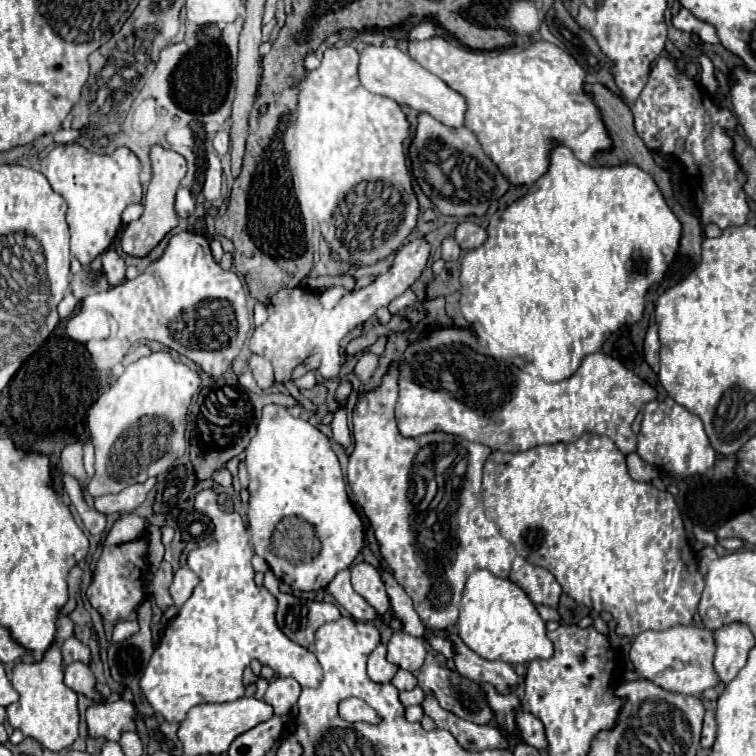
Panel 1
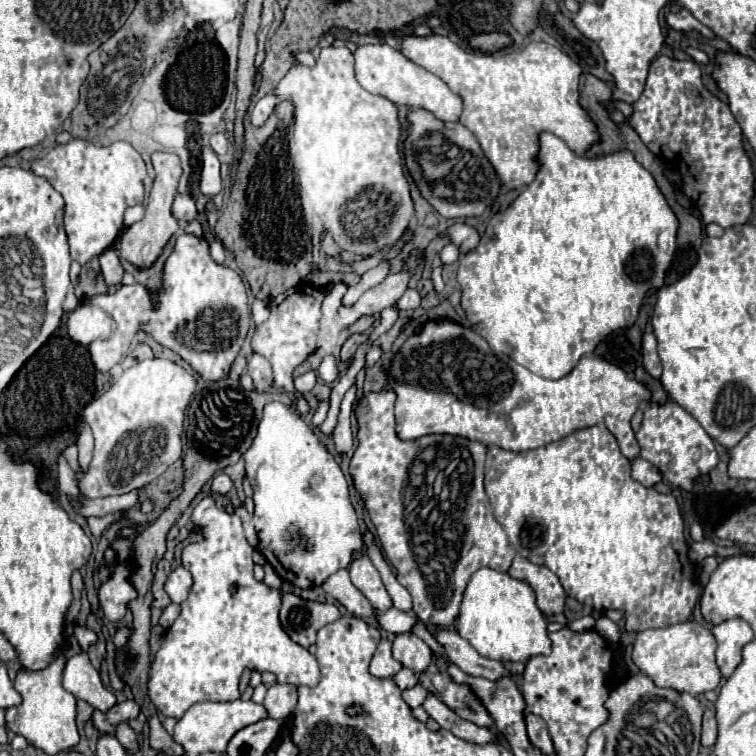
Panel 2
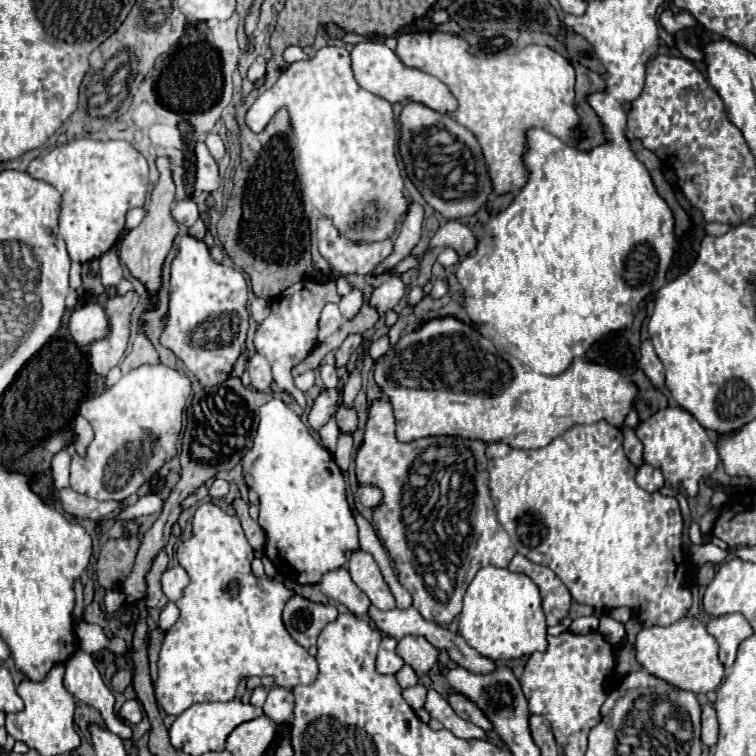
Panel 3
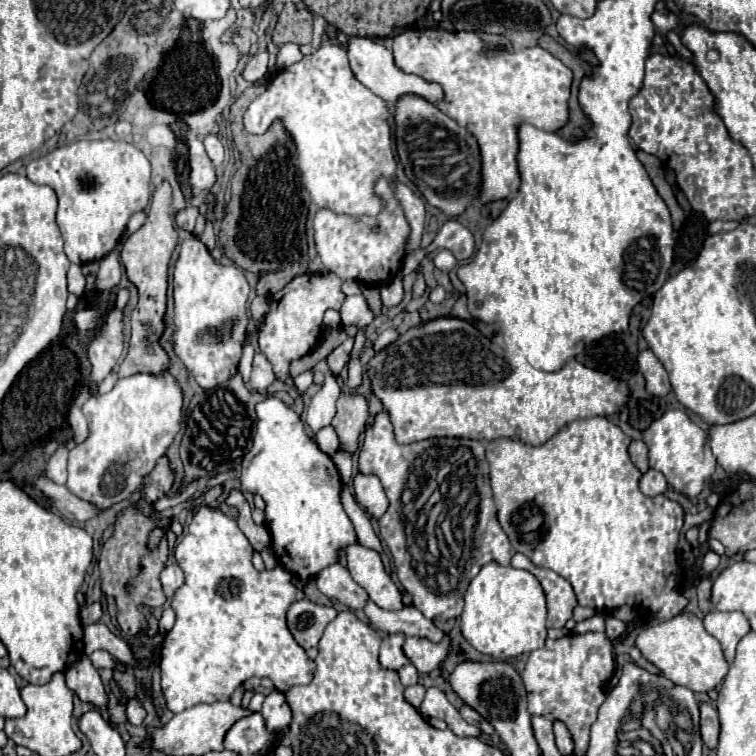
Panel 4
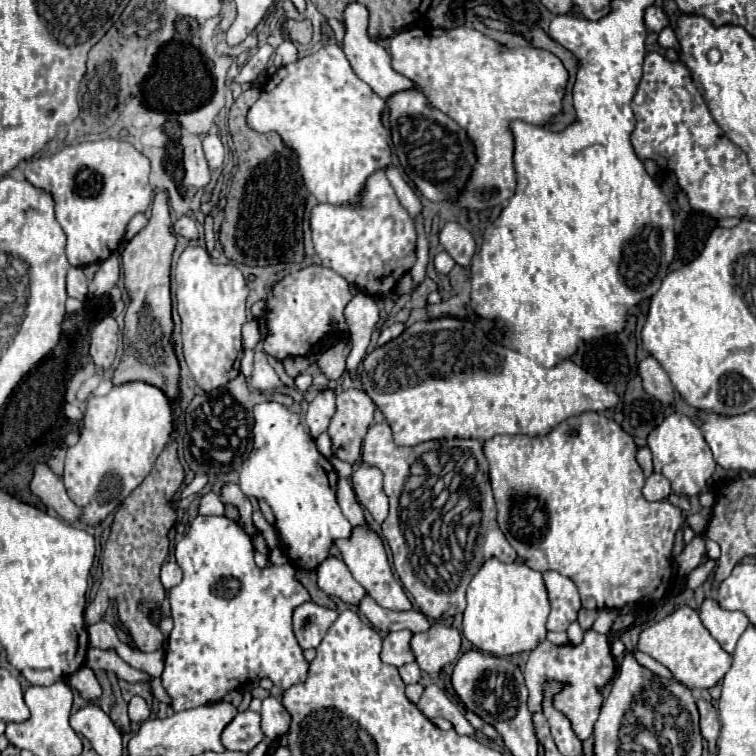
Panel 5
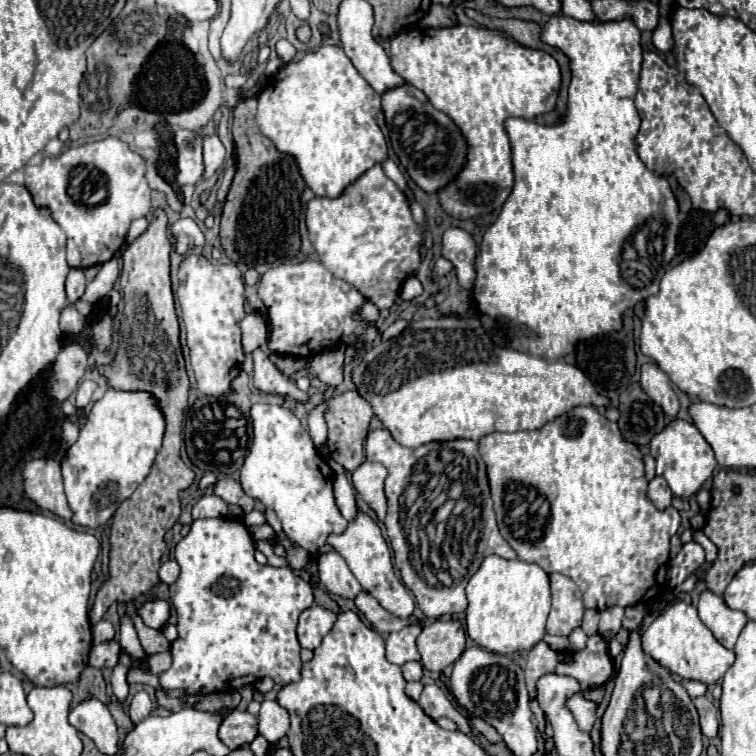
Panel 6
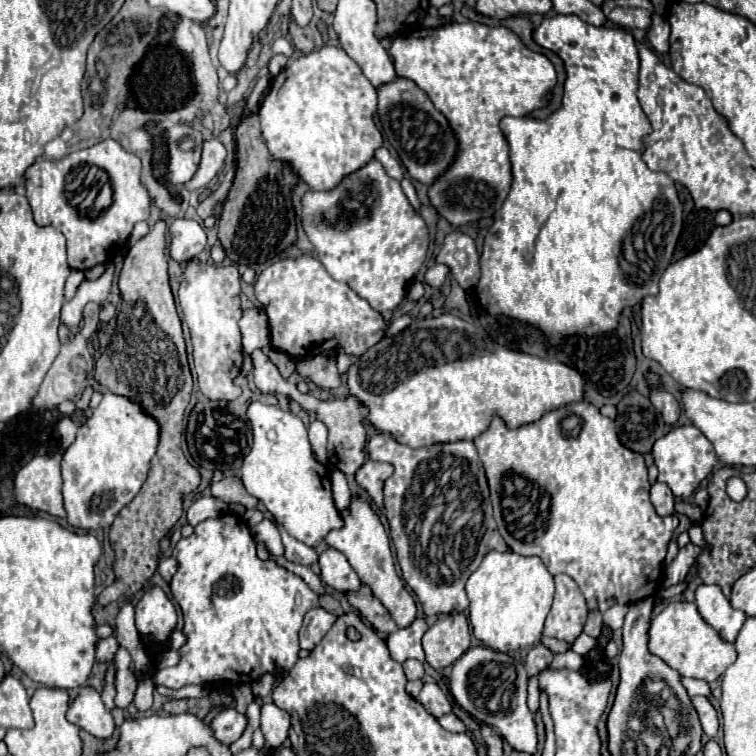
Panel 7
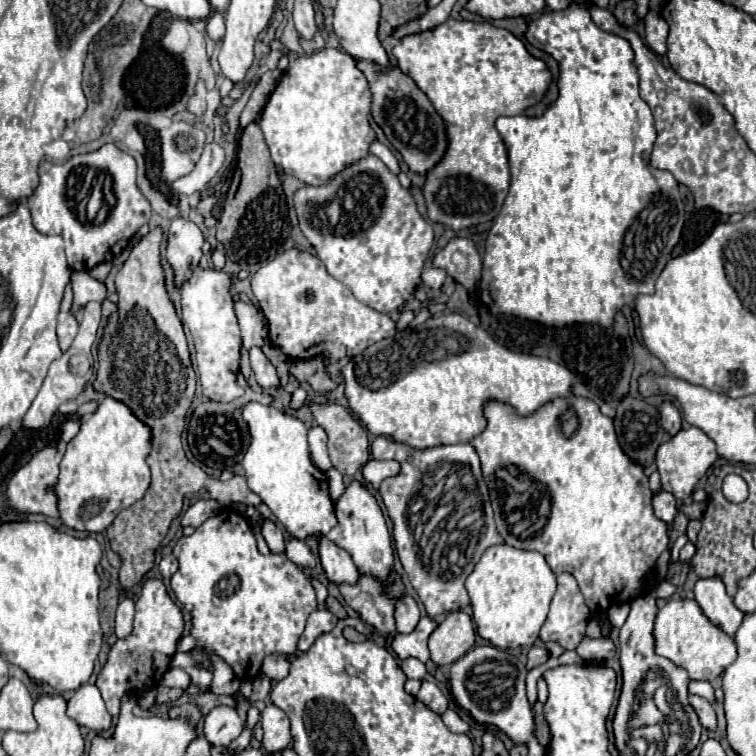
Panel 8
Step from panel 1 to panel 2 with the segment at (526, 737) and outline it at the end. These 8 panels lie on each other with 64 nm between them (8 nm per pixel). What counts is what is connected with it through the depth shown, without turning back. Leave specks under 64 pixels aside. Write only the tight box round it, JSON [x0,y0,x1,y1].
[526,714,554,754]

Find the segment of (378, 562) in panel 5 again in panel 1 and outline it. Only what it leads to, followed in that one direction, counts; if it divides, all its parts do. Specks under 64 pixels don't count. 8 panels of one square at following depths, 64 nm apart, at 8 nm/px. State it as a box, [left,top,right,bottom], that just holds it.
[350,562,390,614]

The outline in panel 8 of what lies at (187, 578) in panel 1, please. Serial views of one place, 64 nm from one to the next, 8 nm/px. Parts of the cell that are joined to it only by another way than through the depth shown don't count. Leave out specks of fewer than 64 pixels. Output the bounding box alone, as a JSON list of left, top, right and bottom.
[160,554,178,578]

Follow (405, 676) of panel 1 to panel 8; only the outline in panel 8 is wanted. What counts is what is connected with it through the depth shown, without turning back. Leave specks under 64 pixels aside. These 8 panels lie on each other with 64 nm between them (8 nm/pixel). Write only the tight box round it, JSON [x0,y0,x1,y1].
[402,658,426,680]

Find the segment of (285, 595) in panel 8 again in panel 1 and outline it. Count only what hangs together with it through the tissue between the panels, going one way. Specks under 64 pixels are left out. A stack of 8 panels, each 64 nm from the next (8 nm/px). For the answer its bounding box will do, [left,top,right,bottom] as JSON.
[140,488,322,724]

